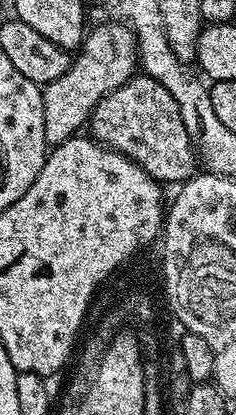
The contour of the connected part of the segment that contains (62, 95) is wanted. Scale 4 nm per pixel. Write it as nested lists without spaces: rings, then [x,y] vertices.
[[[114,21],[90,29],[67,72],[42,87],[45,132],[50,145],[56,146],[74,137],[78,129],[88,123],[96,104],[134,77],[139,66],[138,38],[126,23]]]

